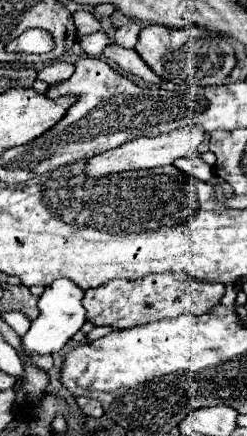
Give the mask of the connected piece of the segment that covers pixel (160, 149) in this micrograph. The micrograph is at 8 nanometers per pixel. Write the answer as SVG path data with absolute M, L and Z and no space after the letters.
M187 125L169 133L161 133L155 137L137 137L129 143L123 143L123 147L115 147L111 151L99 153L89 159L85 173L87 175L107 175L107 173L119 173L119 171L131 171L131 169L151 169L151 167L163 167L175 163L179 157L189 155L191 151L197 151L197 147L203 143L205 131L199 125Z

